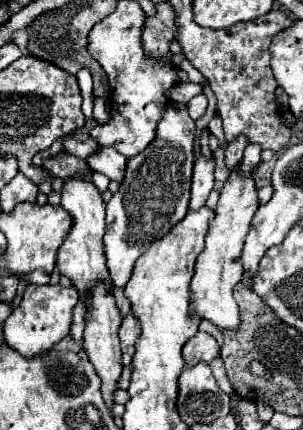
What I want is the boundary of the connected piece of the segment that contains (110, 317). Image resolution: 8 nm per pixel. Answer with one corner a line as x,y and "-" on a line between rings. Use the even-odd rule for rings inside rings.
99,284
93,288
93,298
91,298
91,306
89,306
89,318
85,320
85,338
83,338
83,350
87,352
89,360
95,366
95,372
101,378
101,394
103,400
109,408
109,412
113,410
113,394
119,388
119,378
123,372
123,364
121,364
121,344
117,338
119,326
123,322
123,316
115,304
115,296
113,290
107,284

